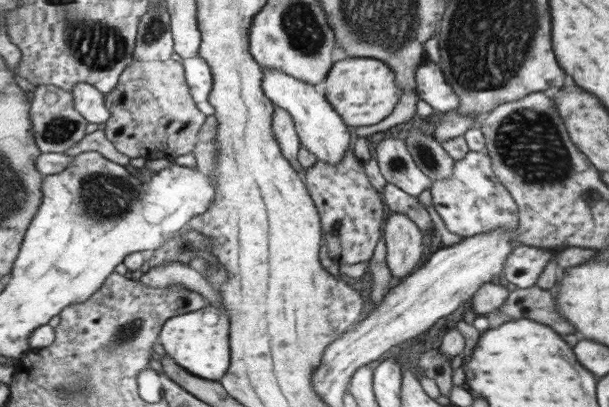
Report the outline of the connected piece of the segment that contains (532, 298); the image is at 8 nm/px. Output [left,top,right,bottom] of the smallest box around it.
[497,284,573,333]

